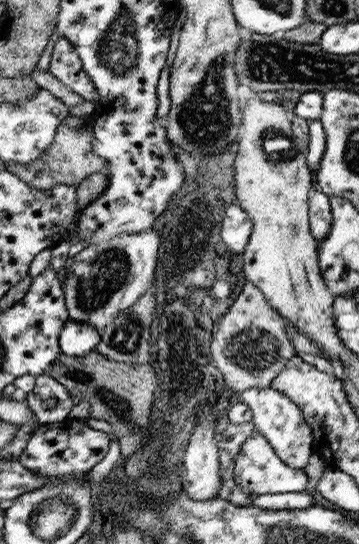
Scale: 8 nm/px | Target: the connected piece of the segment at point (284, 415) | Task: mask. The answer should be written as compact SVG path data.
M271 387L246 390L240 395L240 401L252 410L251 421L255 424L255 429L265 435L279 458L290 467L304 470L314 452L314 441L311 427L305 423L300 407L287 395Z

